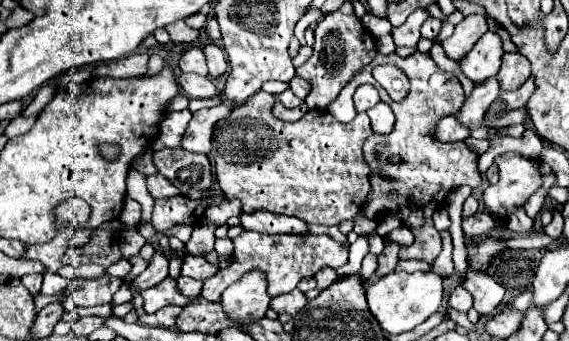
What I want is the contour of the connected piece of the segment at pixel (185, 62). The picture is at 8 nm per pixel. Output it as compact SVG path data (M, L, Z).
M197 46L185 50L183 56L179 58L179 68L181 68L181 72L195 72L195 74L199 74L199 76L207 76L203 50L197 48Z

